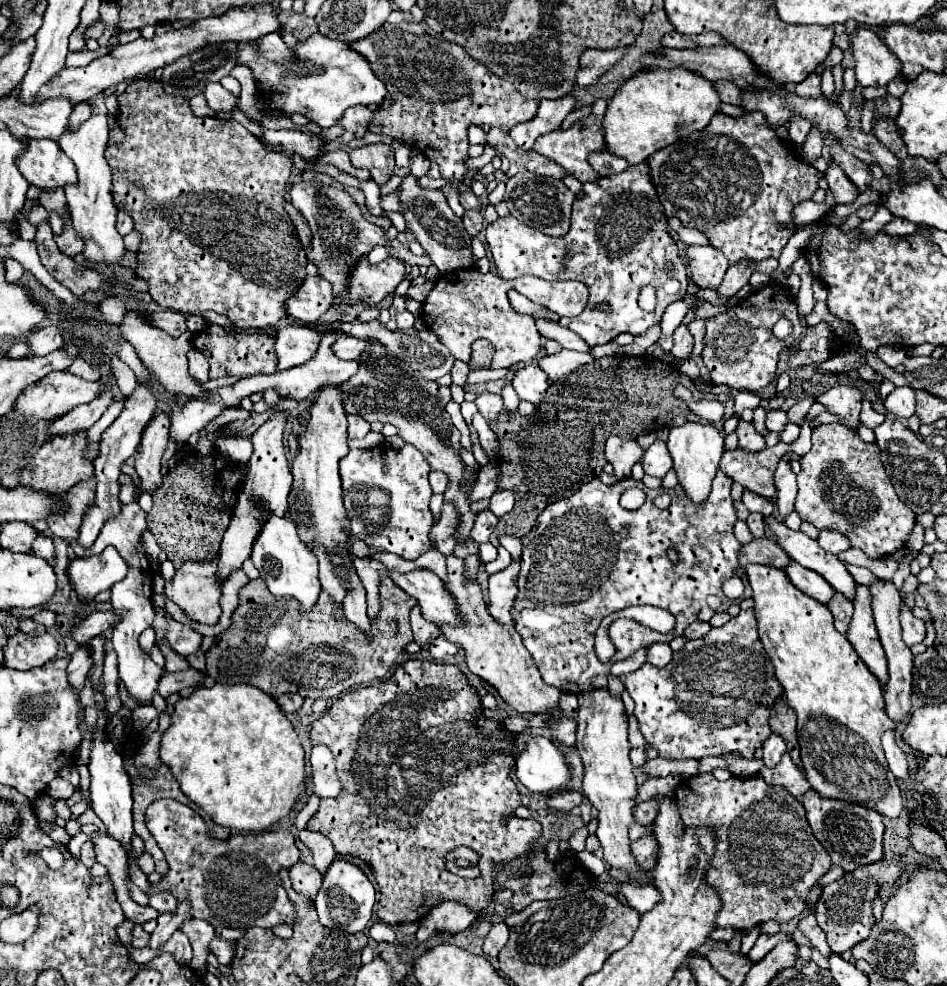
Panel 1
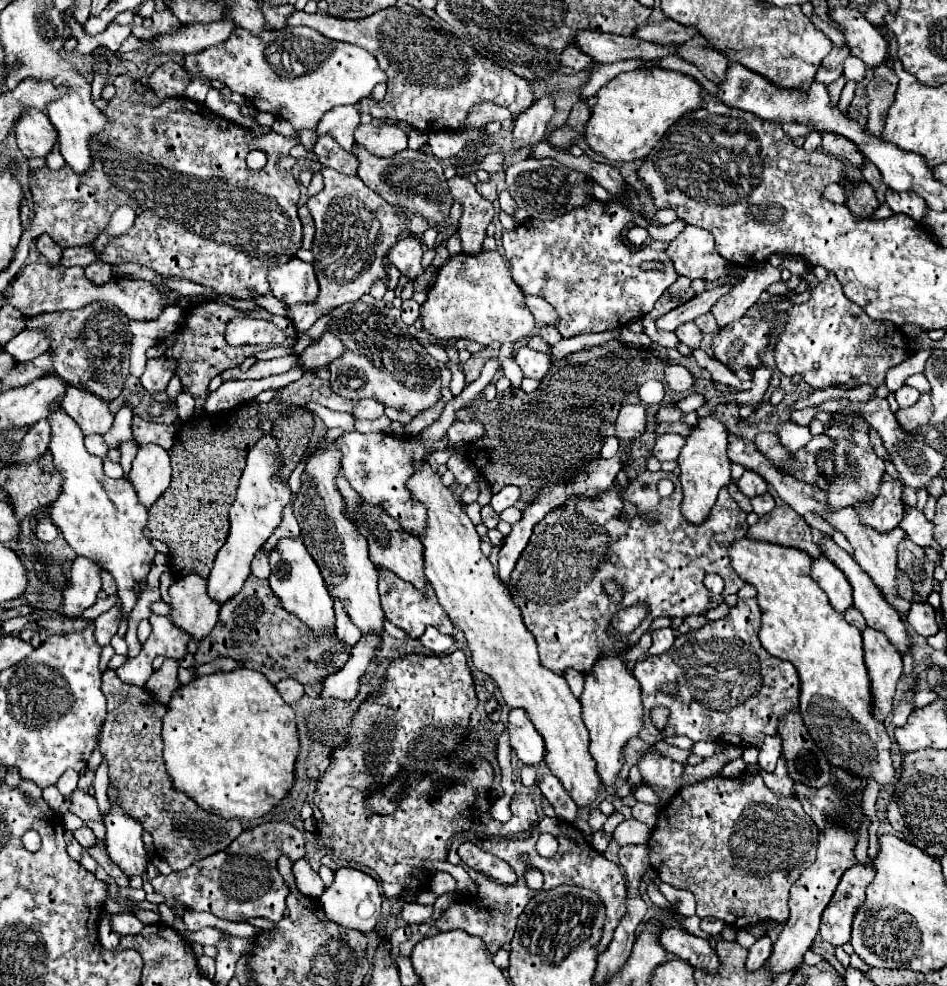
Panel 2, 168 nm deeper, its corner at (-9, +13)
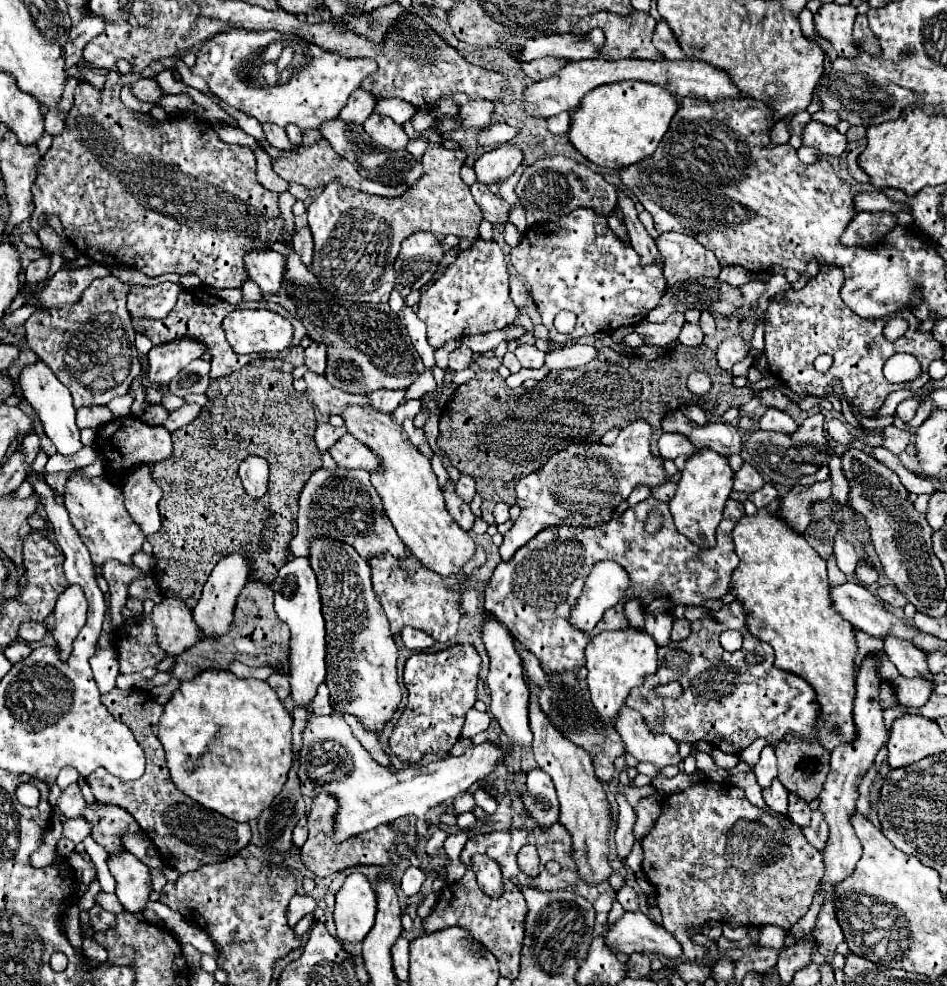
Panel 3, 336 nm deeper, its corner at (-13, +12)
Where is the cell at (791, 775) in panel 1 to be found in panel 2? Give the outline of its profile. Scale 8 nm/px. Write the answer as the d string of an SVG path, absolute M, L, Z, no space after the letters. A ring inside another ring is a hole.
M781 756L777 768L773 772L765 772L761 770L761 776L765 780L765 784L777 792L777 794L783 794L783 796L789 796L793 792L793 786L795 786L795 780L791 780L789 772L787 772L787 760L785 756Z

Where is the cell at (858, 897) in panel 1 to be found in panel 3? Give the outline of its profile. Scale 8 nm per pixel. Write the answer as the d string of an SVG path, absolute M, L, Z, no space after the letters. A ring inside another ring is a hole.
M827 899L823 903L819 915L817 915L817 923L815 923L815 929L813 929L813 939L829 951L835 951L835 947L845 941L843 931L839 929L839 923L835 921L833 899Z

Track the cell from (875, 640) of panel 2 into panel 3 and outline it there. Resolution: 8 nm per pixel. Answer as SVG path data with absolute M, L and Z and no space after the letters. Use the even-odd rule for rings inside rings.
M865 657L863 665L861 665L861 673L857 677L857 695L853 701L853 721L855 721L857 737L847 745L839 745L831 753L831 771L827 775L823 791L821 791L819 809L825 817L825 821L829 823L829 841L827 841L825 851L823 851L825 875L819 881L819 887L825 895L833 893L835 883L839 883L843 877L853 873L853 869L861 857L861 845L859 845L859 839L855 837L855 831L853 831L849 819L855 813L857 785L861 783L861 777L871 767L875 755L887 743L887 737L889 737L889 733L883 725L883 709L879 709L879 683L881 683L881 679L875 673L873 659Z

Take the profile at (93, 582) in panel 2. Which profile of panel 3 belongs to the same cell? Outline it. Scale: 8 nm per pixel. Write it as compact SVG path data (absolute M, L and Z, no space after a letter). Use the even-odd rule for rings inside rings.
M69 585L57 599L55 605L55 627L51 631L55 647L59 649L59 659L67 661L71 655L71 643L79 635L87 619L87 599L83 591L75 585Z

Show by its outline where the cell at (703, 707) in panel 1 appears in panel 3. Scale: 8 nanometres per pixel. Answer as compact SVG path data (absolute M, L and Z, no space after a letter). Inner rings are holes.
M737 601L693 621L691 635L685 641L661 647L657 671L651 677L645 677L643 685L631 689L627 705L639 711L653 731L665 733L677 743L705 741L719 747L723 753L733 755L739 755L759 737L771 741L771 745L777 745L787 733L795 733L805 741L817 741L815 723L821 713L813 689L801 677L791 677L791 673L775 669L771 645L747 633L745 613ZM727 629L741 631L743 649L729 653L719 645L719 635ZM747 651L759 651L763 663L747 665ZM671 681L681 683L681 697L661 697L655 693L657 685Z

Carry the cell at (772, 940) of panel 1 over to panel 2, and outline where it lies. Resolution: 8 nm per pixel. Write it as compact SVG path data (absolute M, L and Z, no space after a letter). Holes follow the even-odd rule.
M765 934L761 936L751 948L749 948L749 956L747 956L747 970L757 970L765 964L765 960L771 956L771 938Z

